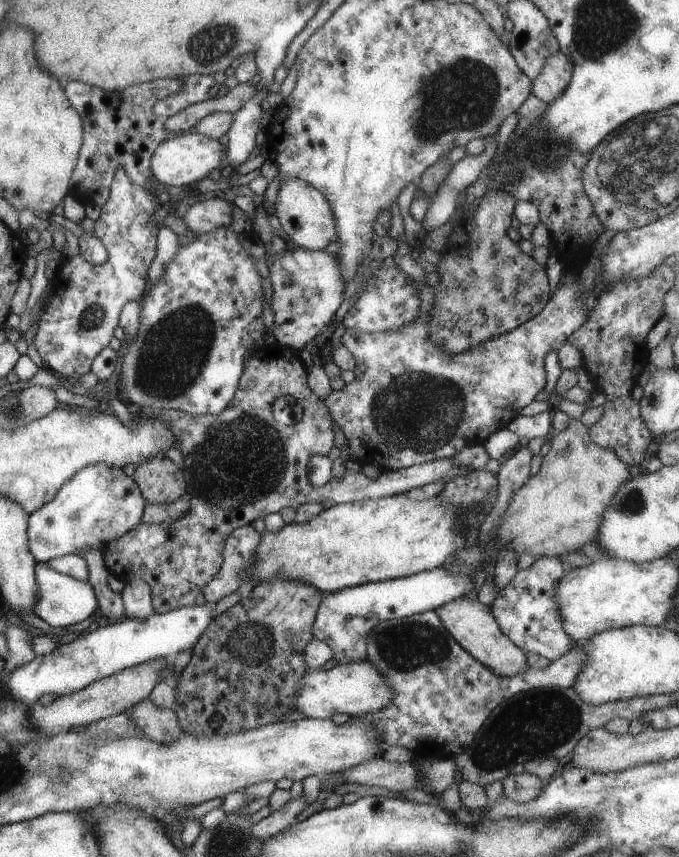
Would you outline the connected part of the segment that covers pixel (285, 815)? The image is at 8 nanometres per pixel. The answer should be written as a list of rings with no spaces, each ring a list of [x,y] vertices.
[[[303,794],[296,799],[289,799],[279,810],[270,812],[265,818],[250,826],[250,835],[260,841],[269,838],[282,828],[294,822],[304,804]]]

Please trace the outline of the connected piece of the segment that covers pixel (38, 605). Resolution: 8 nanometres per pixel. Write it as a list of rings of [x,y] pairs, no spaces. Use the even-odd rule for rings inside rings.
[[[38,562],[34,569],[35,580],[38,585],[38,601],[33,605],[32,612],[47,622],[51,628],[62,628],[75,622],[79,623],[92,612],[96,612],[97,601],[94,588],[86,580],[80,581],[62,575],[42,562]]]

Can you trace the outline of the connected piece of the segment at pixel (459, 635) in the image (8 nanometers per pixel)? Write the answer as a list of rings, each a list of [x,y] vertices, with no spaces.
[[[460,596],[443,603],[434,611],[456,643],[496,675],[501,678],[510,677],[529,668],[526,663],[526,654],[500,631],[490,606],[477,600],[469,602],[464,596]]]

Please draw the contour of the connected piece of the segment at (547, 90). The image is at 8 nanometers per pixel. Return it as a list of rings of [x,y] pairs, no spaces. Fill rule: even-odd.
[[[563,48],[547,57],[541,72],[532,80],[530,94],[546,105],[555,100],[570,82],[572,63]]]

